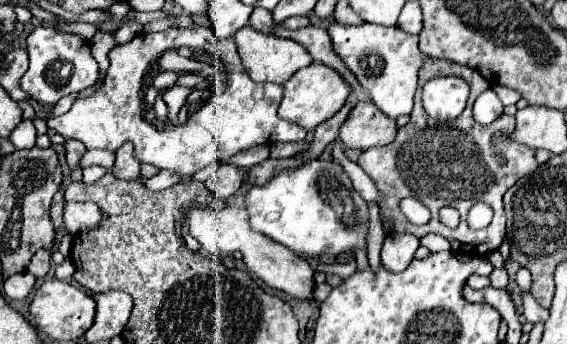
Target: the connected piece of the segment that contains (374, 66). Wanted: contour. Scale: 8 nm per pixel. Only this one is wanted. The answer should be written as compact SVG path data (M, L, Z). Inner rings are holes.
M338 21L328 27L328 35L332 39L334 51L354 73L362 89L372 97L380 111L392 119L412 113L412 97L418 87L418 69L426 59L426 55L418 49L418 35L404 33L398 27L374 23L342 25Z

